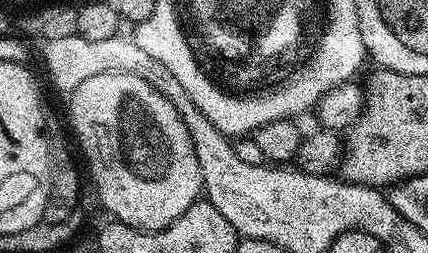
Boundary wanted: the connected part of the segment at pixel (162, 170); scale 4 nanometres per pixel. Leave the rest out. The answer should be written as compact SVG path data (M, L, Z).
M96 74L69 93L70 124L90 163L98 200L115 221L144 232L167 228L203 195L200 162L176 106L136 74Z

